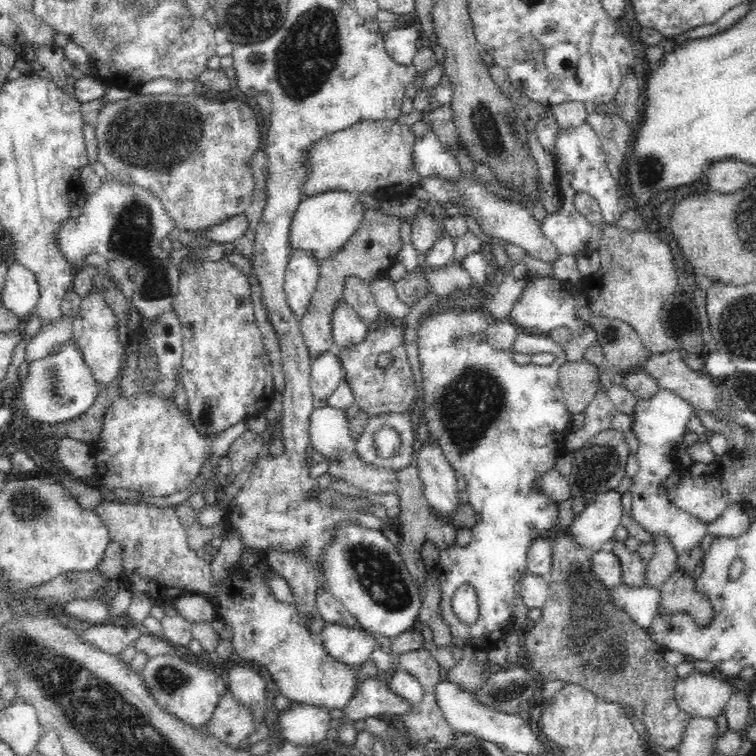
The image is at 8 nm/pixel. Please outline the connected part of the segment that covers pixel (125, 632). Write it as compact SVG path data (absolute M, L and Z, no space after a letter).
M98 623L86 627L81 634L81 639L86 644L93 644L101 648L102 652L122 652L139 637L137 625L116 626L113 624Z

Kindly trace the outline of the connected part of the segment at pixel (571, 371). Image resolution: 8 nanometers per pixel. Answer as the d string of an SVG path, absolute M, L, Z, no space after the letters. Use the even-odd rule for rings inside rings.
M583 359L580 362L565 362L559 370L559 383L565 394L568 413L584 413L594 400L599 389L602 369Z

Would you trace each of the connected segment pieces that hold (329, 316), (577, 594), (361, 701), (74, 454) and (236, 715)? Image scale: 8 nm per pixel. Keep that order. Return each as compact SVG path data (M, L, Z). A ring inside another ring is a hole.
M366 200L365 205L363 220L350 240L347 240L336 254L319 262L318 285L310 300L310 306L306 308L306 314L299 320L300 331L311 359L320 356L322 352L335 349L333 314L338 304L342 304L344 300L346 279L356 276L370 284L374 280L386 277L390 268L398 262L398 252L404 244L400 240L401 218L376 209L369 200Z
M568 532L557 535L553 541L552 555L548 600L541 608L540 620L526 634L530 666L542 674L542 680L548 678L578 684L593 692L600 700L628 705L632 714L646 727L646 735L641 740L648 751L652 750L650 741L666 750L678 750L691 717L676 703L674 686L679 676L675 667L666 664L663 659L667 650L658 646L649 631L640 628L629 617L629 613L613 600L611 589L605 587L591 572L592 560L574 542L572 535Z
M361 677L357 694L343 708L346 722L355 723L388 712L390 715L403 715L414 707L402 696L389 689L387 683L370 677Z
M57 438L55 456L66 473L74 479L92 484L94 481L94 455L92 446L72 438Z
M228 690L217 702L212 720L201 728L212 732L224 744L239 748L254 732L253 710L251 706L237 702Z

